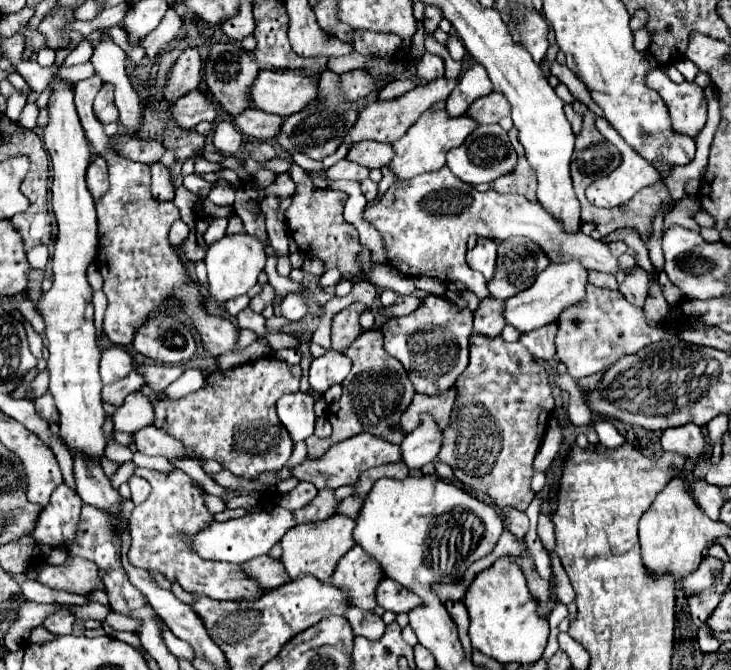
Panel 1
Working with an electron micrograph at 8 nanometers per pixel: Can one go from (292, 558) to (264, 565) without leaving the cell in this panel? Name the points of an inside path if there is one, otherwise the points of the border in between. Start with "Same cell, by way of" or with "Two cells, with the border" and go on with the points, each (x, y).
Two cells, with the border (281, 557), (285, 570), (289, 573), (289, 576), (292, 579)

